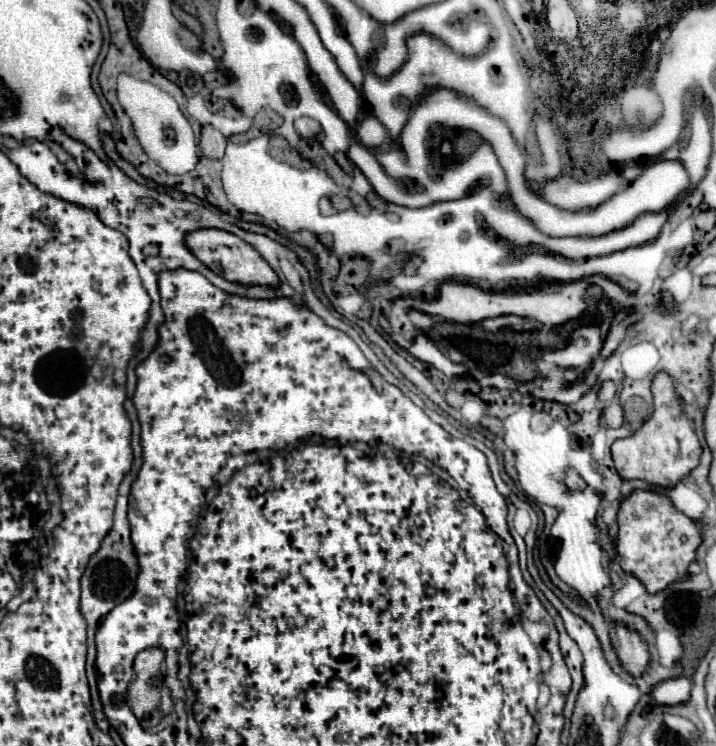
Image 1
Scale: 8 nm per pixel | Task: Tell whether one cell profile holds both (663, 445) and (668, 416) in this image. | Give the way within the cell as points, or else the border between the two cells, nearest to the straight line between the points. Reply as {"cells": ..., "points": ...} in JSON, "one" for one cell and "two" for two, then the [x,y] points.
{"cells":"one","points":[[663,431]]}

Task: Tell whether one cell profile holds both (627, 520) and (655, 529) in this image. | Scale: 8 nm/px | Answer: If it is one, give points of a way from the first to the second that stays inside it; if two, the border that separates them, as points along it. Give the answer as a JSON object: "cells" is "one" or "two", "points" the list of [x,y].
{"cells":"one","points":[[641,525]]}

